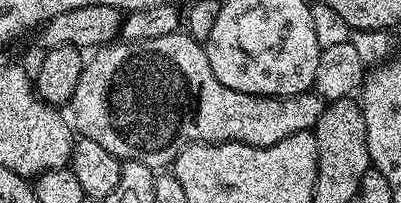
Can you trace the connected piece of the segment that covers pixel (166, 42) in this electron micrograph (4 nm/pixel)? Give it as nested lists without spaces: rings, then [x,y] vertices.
[[[177,32],[157,36],[154,40],[117,40],[99,47],[85,61],[78,88],[72,93],[70,118],[79,137],[102,144],[102,148],[114,157],[153,168],[168,168],[176,161],[181,148],[193,142],[245,142],[251,146],[269,146],[298,132],[315,131],[325,105],[324,99],[312,90],[281,98],[234,92],[234,88],[226,88],[226,84],[214,76],[203,45],[186,32]]]

